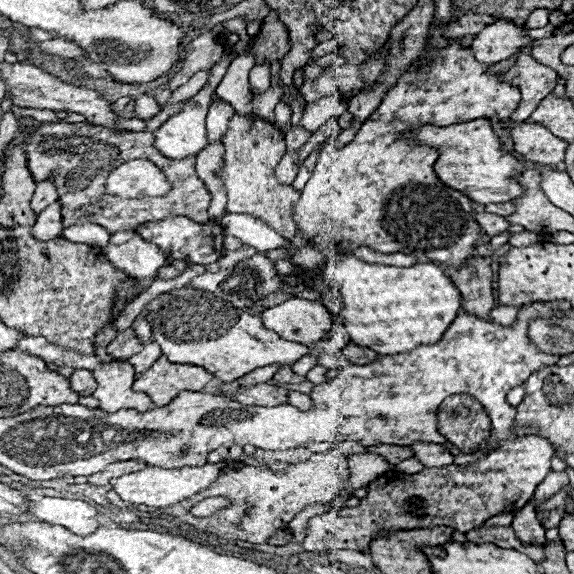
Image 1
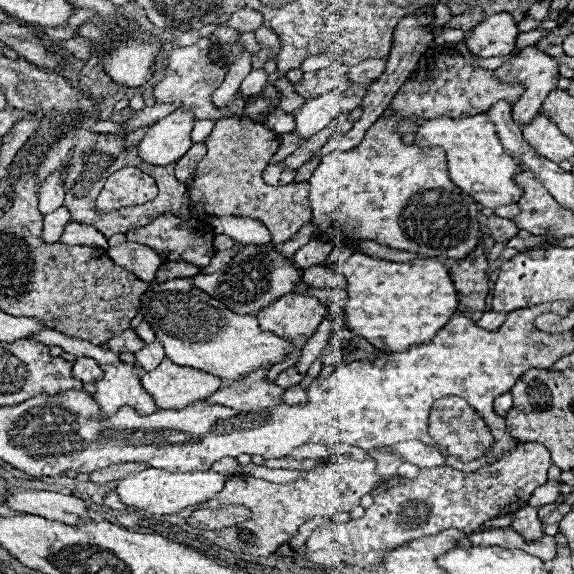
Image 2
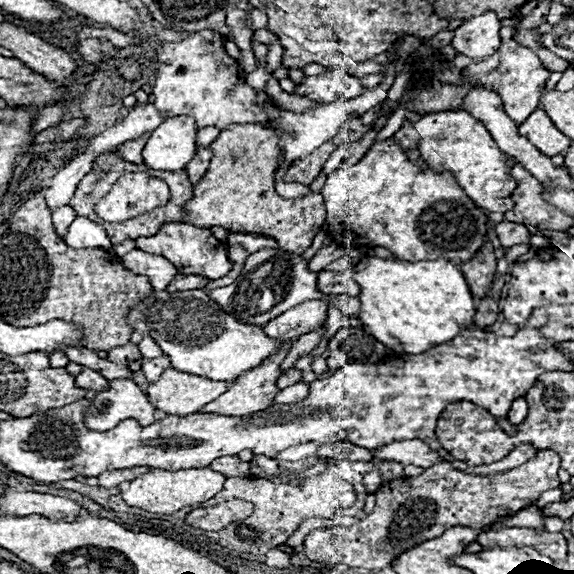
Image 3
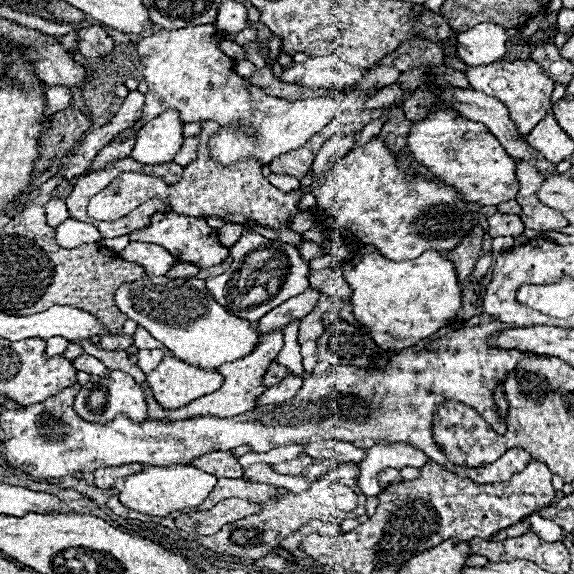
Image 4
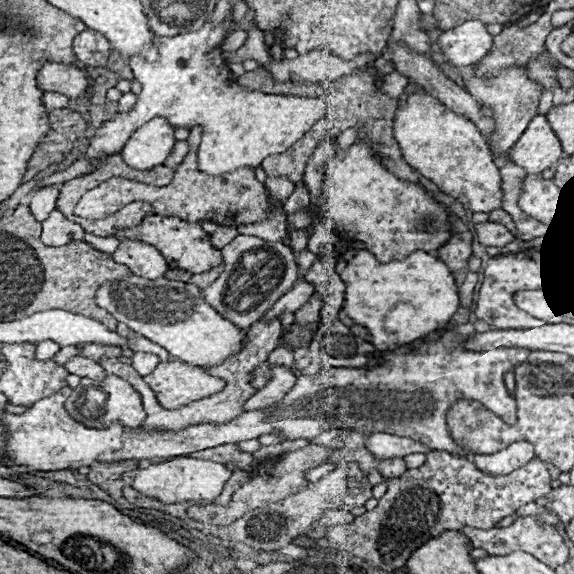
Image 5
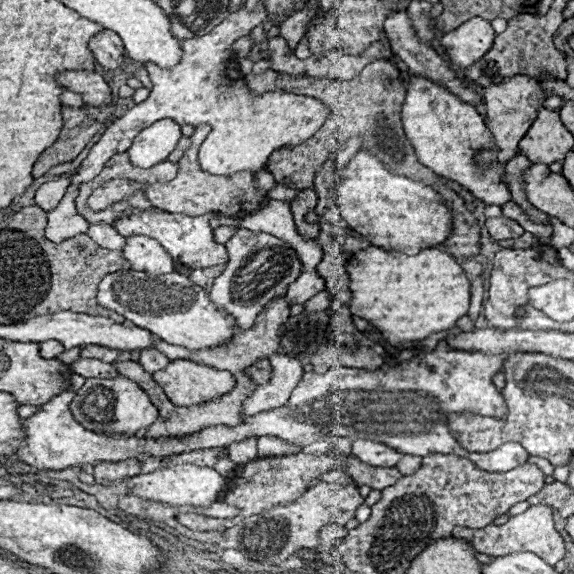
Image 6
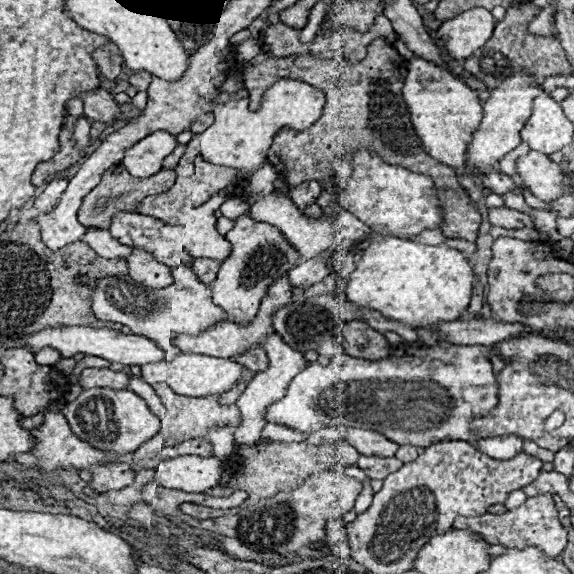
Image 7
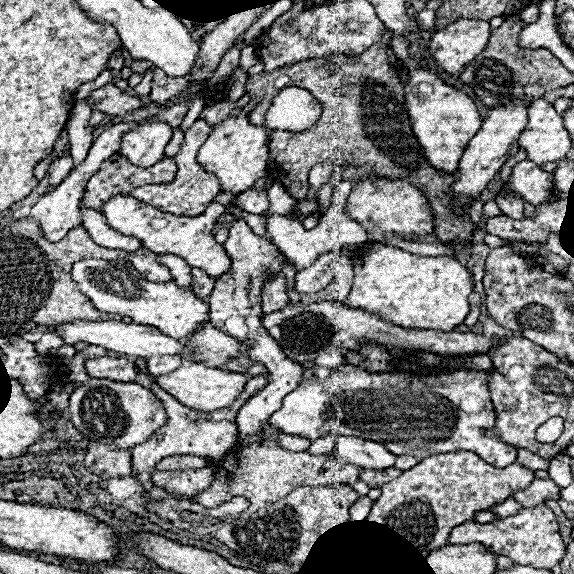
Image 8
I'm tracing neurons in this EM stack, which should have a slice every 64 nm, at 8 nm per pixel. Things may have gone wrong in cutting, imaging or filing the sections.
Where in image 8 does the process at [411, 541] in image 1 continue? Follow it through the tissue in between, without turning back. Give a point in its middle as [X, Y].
[456, 569]

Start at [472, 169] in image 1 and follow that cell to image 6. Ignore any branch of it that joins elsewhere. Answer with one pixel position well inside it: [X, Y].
[447, 135]

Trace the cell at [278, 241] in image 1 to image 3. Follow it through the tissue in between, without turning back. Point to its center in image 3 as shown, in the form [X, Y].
[251, 242]

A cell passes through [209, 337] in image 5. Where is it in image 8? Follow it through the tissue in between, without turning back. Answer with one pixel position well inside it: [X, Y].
[115, 287]

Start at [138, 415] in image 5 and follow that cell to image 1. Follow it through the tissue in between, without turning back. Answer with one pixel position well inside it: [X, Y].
[115, 380]

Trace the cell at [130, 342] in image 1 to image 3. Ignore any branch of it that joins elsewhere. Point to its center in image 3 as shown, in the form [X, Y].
[126, 355]

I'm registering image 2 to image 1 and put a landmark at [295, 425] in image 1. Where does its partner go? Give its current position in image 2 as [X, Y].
[296, 429]

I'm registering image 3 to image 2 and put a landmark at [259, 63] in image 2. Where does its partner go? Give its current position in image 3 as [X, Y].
[263, 64]

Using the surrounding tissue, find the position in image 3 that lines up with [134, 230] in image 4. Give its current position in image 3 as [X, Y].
[140, 235]

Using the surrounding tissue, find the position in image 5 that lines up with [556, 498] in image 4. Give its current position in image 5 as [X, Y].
[554, 489]

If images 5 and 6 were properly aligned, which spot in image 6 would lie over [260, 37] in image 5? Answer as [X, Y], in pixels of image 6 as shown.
[272, 40]

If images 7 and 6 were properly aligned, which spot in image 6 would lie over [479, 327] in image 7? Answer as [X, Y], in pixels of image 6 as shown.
[477, 337]

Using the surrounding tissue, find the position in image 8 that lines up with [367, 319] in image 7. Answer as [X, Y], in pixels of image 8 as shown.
[365, 329]

